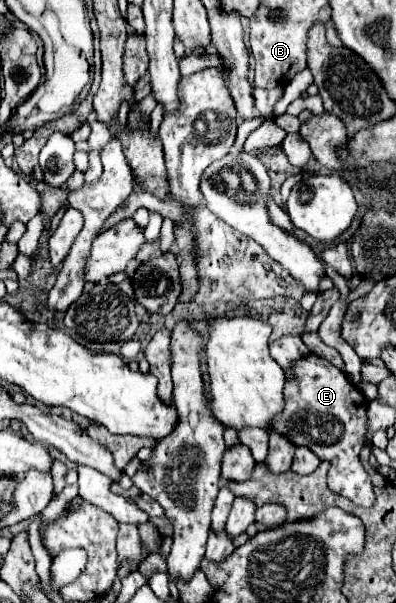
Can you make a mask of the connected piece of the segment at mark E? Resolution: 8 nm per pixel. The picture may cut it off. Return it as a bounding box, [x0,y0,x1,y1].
[271,353,373,505]

